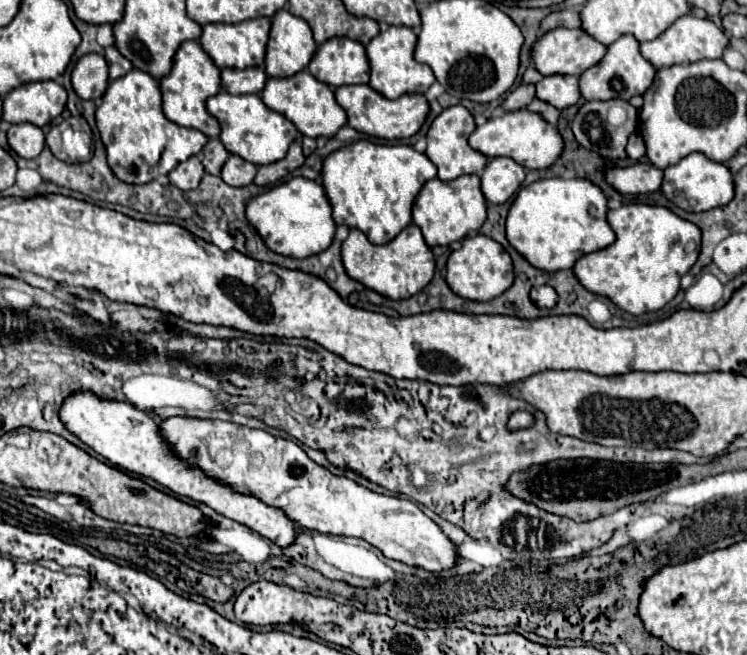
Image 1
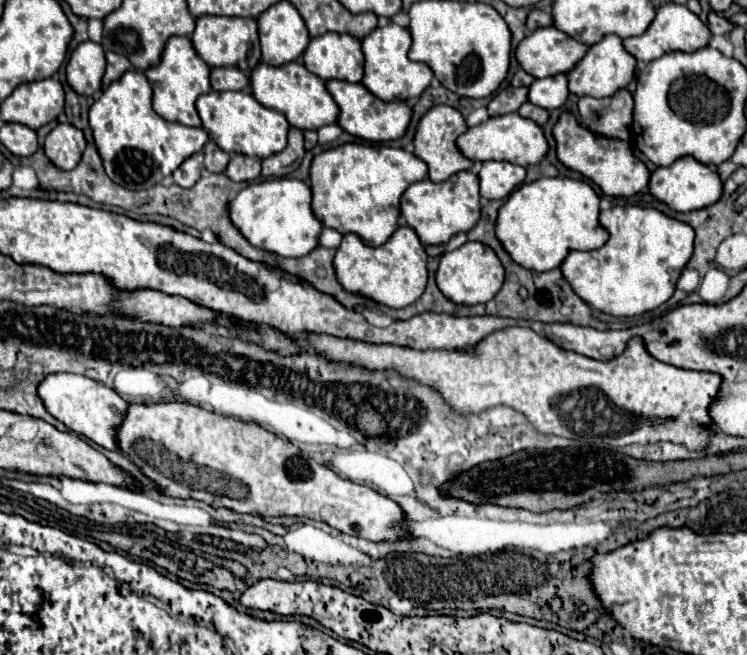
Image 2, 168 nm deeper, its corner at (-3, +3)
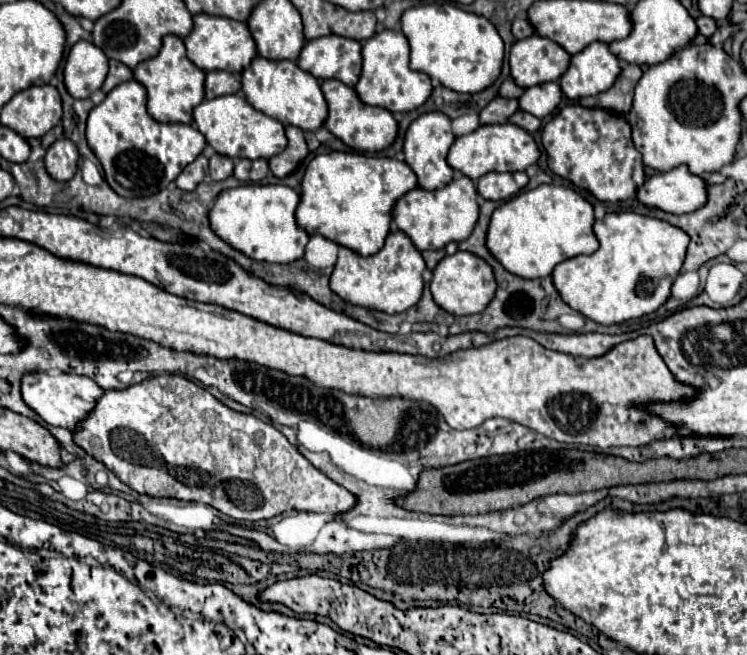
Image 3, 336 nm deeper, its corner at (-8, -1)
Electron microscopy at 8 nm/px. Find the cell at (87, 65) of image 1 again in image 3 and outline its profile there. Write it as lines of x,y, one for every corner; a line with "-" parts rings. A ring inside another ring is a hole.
80,40
72,46
64,66
66,90
76,98
90,98
106,80
108,58
92,42

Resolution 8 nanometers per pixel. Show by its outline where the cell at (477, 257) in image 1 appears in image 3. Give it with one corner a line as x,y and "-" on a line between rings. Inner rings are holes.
456,252
454,256
446,256
436,268
434,278
430,282
432,296
440,308
444,308
450,314
466,316
466,314
478,314
482,312
492,296
496,294
496,278
486,260
472,252

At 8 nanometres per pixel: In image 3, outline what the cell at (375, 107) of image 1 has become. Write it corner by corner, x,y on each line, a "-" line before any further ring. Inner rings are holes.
324,80
322,92
328,102
328,120
324,122
324,128
328,128
346,146
360,152
378,152
378,150
386,150
396,140
398,120
390,110
364,104
356,94
356,90
342,84
340,80

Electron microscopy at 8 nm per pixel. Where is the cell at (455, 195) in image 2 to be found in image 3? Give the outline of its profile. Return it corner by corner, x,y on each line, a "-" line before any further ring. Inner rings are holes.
458,174
448,186
440,190
424,190
414,188
404,194
394,206
394,222
398,230
402,230
420,250
438,250
444,248
448,242
466,240
478,220
478,192
476,184
468,178

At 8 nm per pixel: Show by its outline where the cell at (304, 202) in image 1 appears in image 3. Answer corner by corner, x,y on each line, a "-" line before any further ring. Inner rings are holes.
246,184
220,192
210,212
210,224
222,240
246,256
264,262
290,264
304,256
310,240
310,234
296,222
298,204
300,194
290,186

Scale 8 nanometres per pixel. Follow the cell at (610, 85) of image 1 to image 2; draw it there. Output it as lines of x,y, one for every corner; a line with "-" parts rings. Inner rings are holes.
607,34
607,36
603,36
601,42
589,46
585,56
581,58
581,62
577,62
575,68
571,72
567,72
569,92
573,92
577,96
595,96
595,98
613,96
619,88
625,88
631,82
635,68
637,68
637,62
631,54
625,52
621,38
615,34

